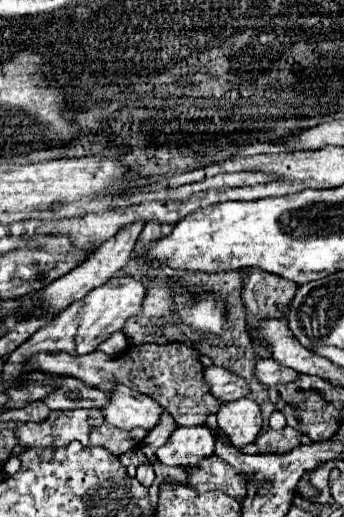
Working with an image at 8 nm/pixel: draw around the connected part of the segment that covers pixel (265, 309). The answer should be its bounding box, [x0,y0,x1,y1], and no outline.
[243,272,297,330]

